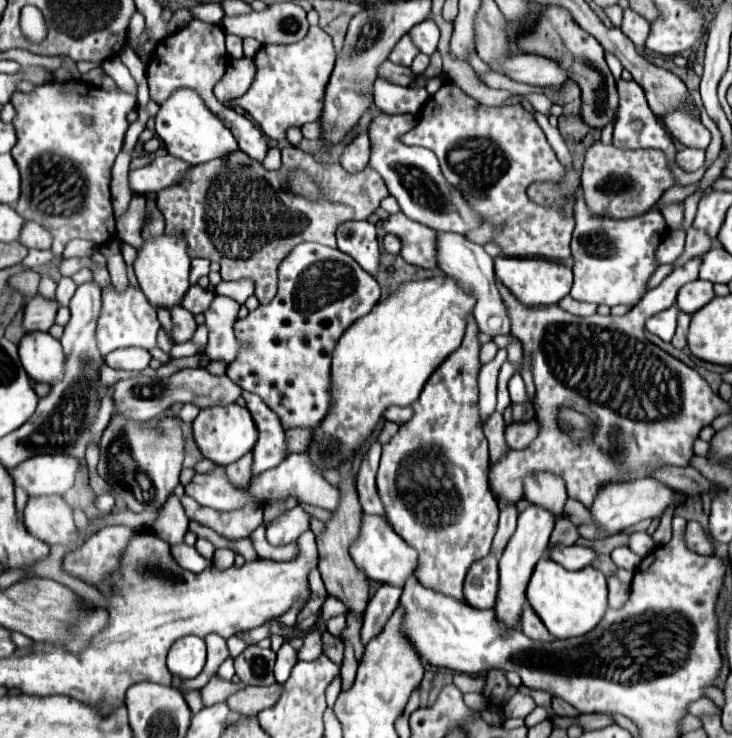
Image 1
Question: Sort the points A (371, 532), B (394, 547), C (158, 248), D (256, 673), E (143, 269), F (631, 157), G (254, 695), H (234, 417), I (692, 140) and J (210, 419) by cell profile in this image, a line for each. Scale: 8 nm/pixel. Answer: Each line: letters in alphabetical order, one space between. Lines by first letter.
A B
C E
D
F
G
H J
I

